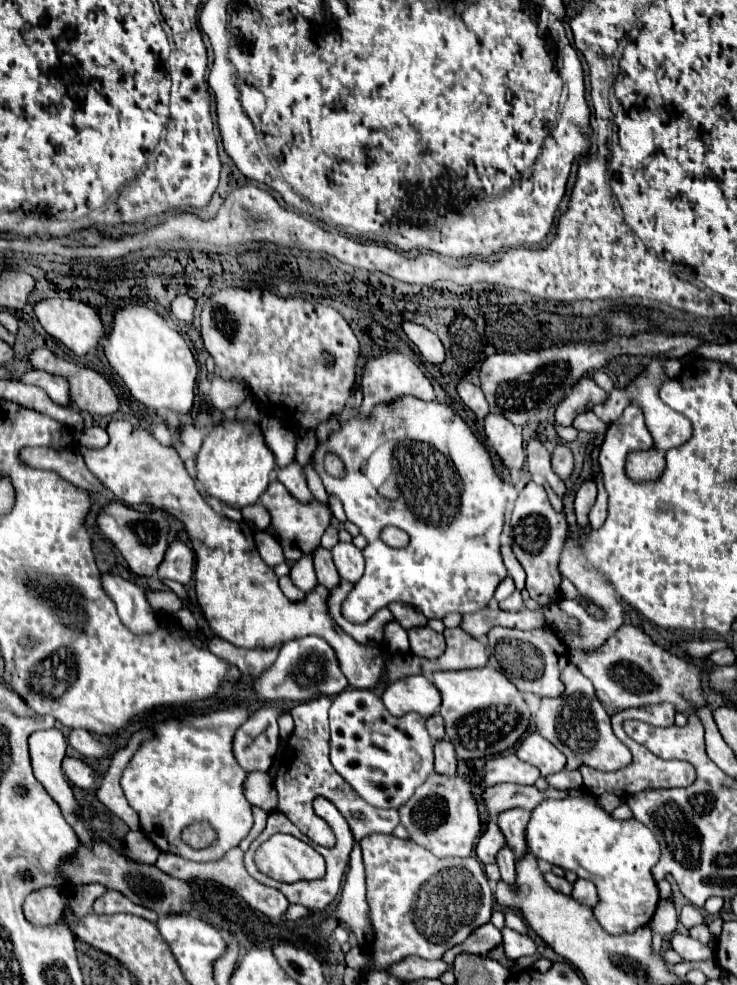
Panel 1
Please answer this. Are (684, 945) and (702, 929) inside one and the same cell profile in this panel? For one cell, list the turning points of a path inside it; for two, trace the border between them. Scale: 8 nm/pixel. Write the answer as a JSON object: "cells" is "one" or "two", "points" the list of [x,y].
{"cells":"two","points":[[686,931],[687,934],[691,936],[691,938],[694,938],[695,940],[698,940],[699,942],[708,945]]}

